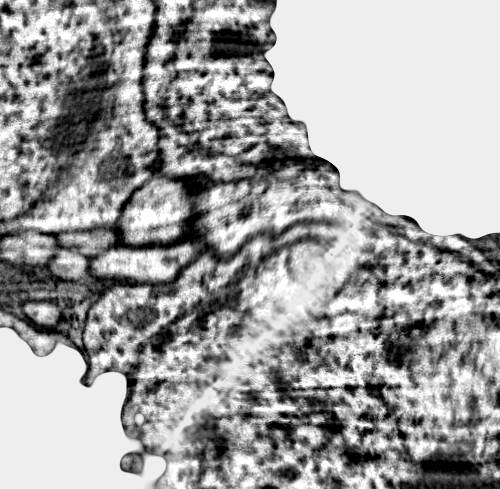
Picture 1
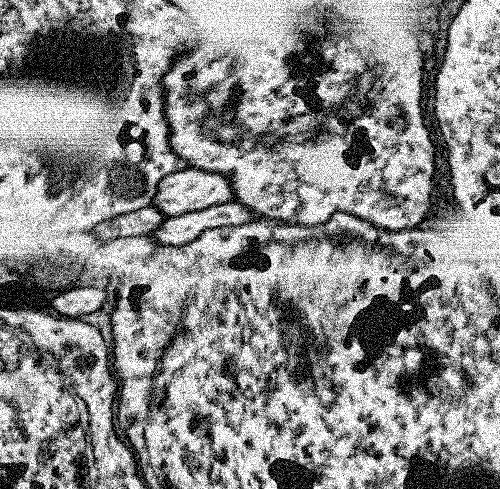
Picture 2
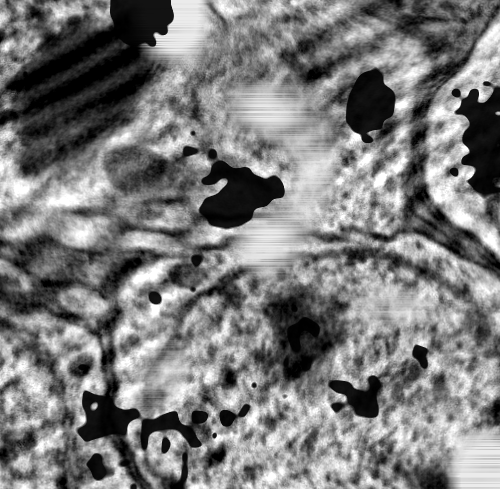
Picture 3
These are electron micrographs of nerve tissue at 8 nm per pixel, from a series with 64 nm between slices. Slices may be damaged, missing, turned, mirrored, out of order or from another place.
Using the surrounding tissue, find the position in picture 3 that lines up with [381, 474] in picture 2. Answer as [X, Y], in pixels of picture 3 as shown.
[350, 474]

